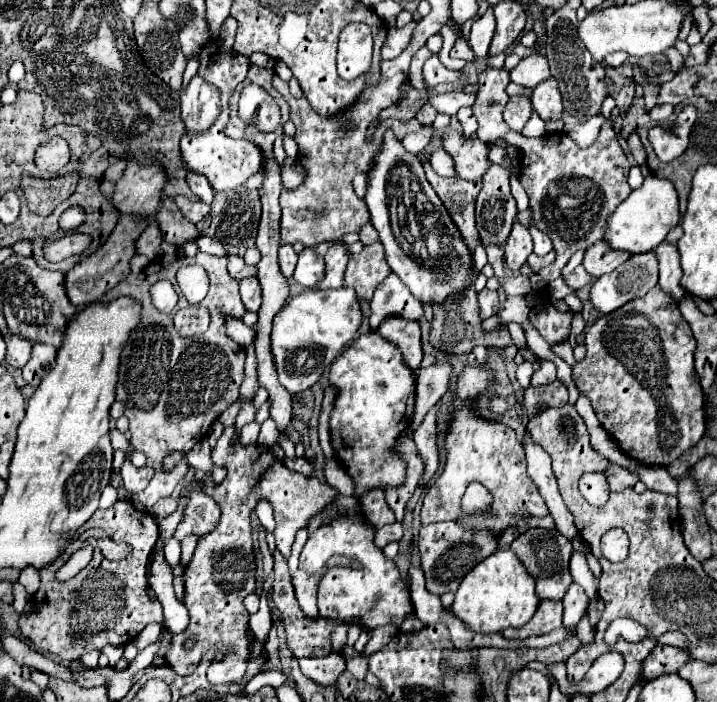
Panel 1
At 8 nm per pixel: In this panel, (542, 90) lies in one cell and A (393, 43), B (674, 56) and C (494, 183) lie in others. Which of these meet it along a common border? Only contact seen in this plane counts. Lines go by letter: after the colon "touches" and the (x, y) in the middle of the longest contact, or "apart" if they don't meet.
A: apart
B: apart
C: apart

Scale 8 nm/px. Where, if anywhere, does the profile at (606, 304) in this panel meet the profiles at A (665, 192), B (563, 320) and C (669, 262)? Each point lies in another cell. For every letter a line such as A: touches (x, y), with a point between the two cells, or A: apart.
A: touches (641, 252)
B: apart
C: touches (657, 266)

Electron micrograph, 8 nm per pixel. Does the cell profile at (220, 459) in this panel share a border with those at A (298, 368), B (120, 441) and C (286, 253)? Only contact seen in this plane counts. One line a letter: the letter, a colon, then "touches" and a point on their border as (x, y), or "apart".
A: apart
B: apart
C: apart

